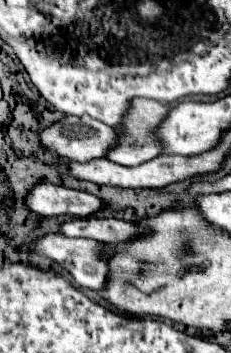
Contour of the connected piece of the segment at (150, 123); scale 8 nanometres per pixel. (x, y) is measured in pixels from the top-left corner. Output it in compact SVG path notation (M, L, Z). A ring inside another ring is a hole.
M137 99L133 101L133 113L129 113L129 121L125 121L125 141L117 145L117 151L109 153L113 163L125 167L137 167L145 161L151 161L163 153L163 147L155 135L159 123L167 117L169 105L153 99Z

